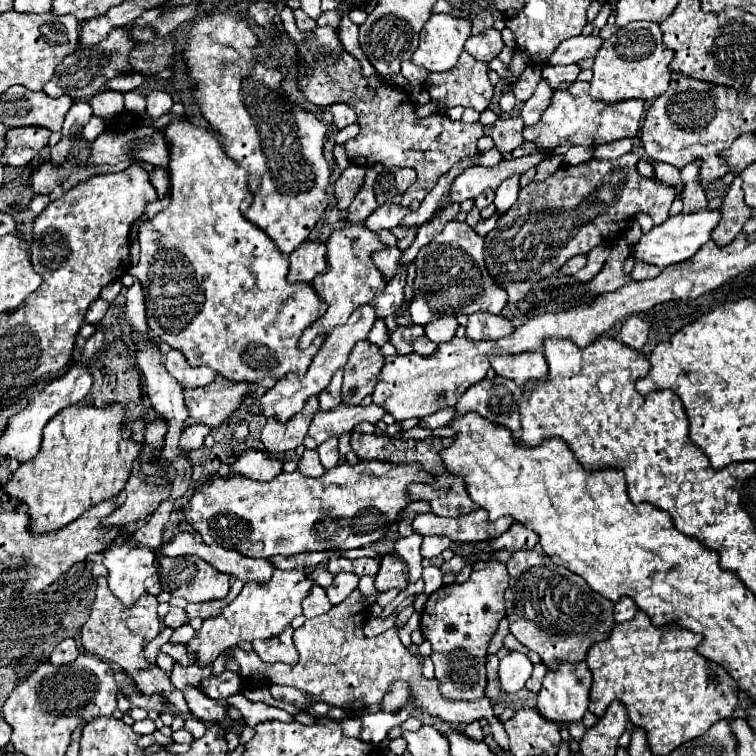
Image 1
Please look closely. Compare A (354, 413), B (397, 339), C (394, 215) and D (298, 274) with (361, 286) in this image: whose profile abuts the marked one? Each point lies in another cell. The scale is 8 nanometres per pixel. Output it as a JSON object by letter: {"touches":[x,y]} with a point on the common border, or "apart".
{"A":"apart","B":"apart","C":{"touches":[369,228]},"D":{"touches":[328,264]}}

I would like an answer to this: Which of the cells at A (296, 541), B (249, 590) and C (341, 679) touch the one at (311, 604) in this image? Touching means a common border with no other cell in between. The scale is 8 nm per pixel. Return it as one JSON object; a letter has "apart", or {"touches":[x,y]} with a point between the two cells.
{"A":"apart","B":{"touches":[304,599]},"C":{"touches":[322,613]}}

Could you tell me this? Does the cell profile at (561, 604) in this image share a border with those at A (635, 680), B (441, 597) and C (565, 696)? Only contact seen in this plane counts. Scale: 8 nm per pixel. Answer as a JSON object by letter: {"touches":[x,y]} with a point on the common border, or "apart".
{"A":{"touches":[599,641]},"B":{"touches":[506,589]},"C":{"touches":[565,662]}}

